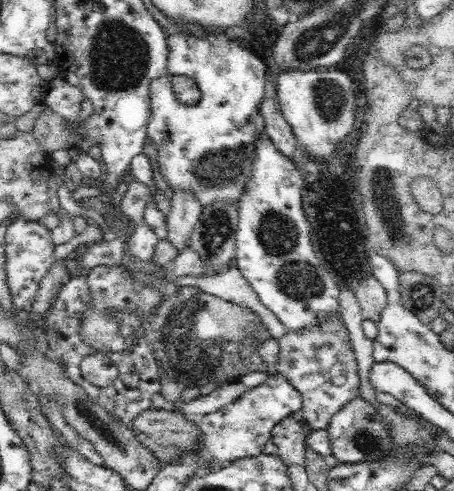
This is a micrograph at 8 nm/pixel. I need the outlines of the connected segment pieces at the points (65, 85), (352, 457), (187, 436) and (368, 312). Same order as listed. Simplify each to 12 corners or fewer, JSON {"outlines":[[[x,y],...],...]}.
{"outlines":[[[59,74],[47,80],[44,104],[78,121],[82,91]],[[358,396],[327,426],[341,463],[392,450],[377,407]],[[144,410],[130,418],[138,440],[159,460],[176,462],[200,446],[186,414]],[[363,279],[355,295],[363,320],[378,322],[387,304],[382,282]]]}

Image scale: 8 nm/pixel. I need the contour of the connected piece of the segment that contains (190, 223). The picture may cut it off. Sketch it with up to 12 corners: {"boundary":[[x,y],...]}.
{"boundary":[[193,190],[172,191],[167,238],[180,252],[191,243],[203,207]]}

